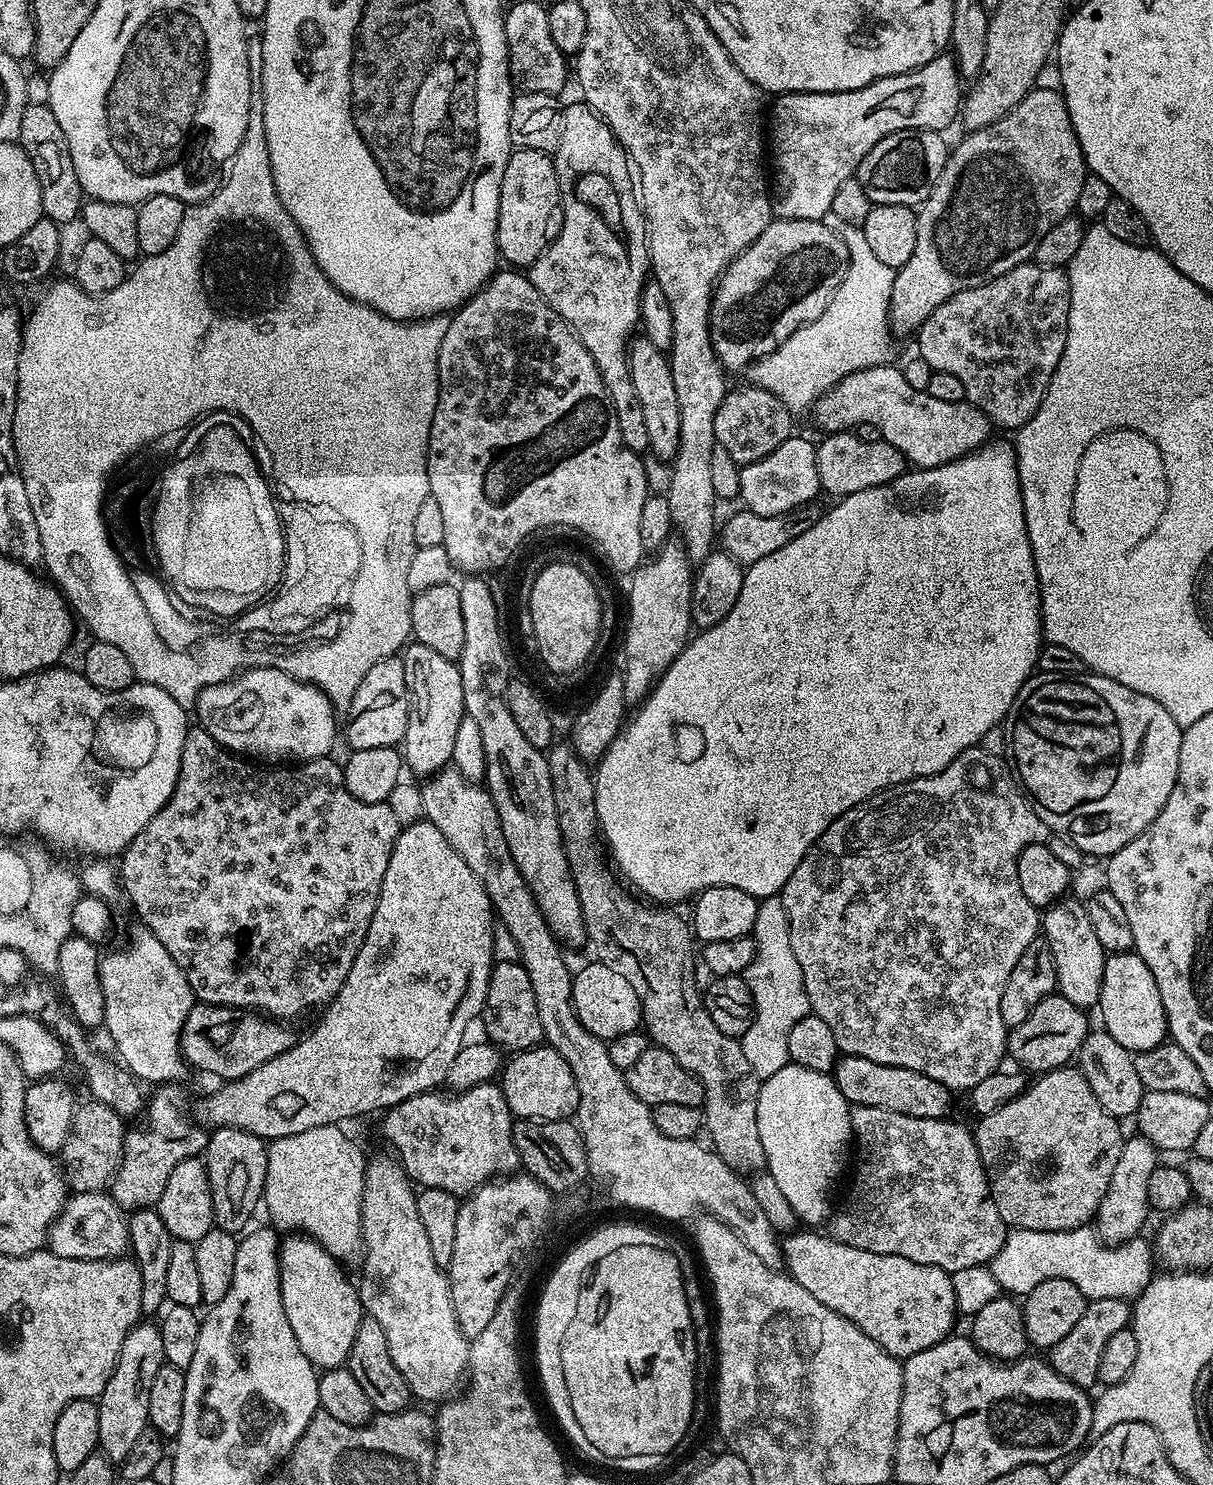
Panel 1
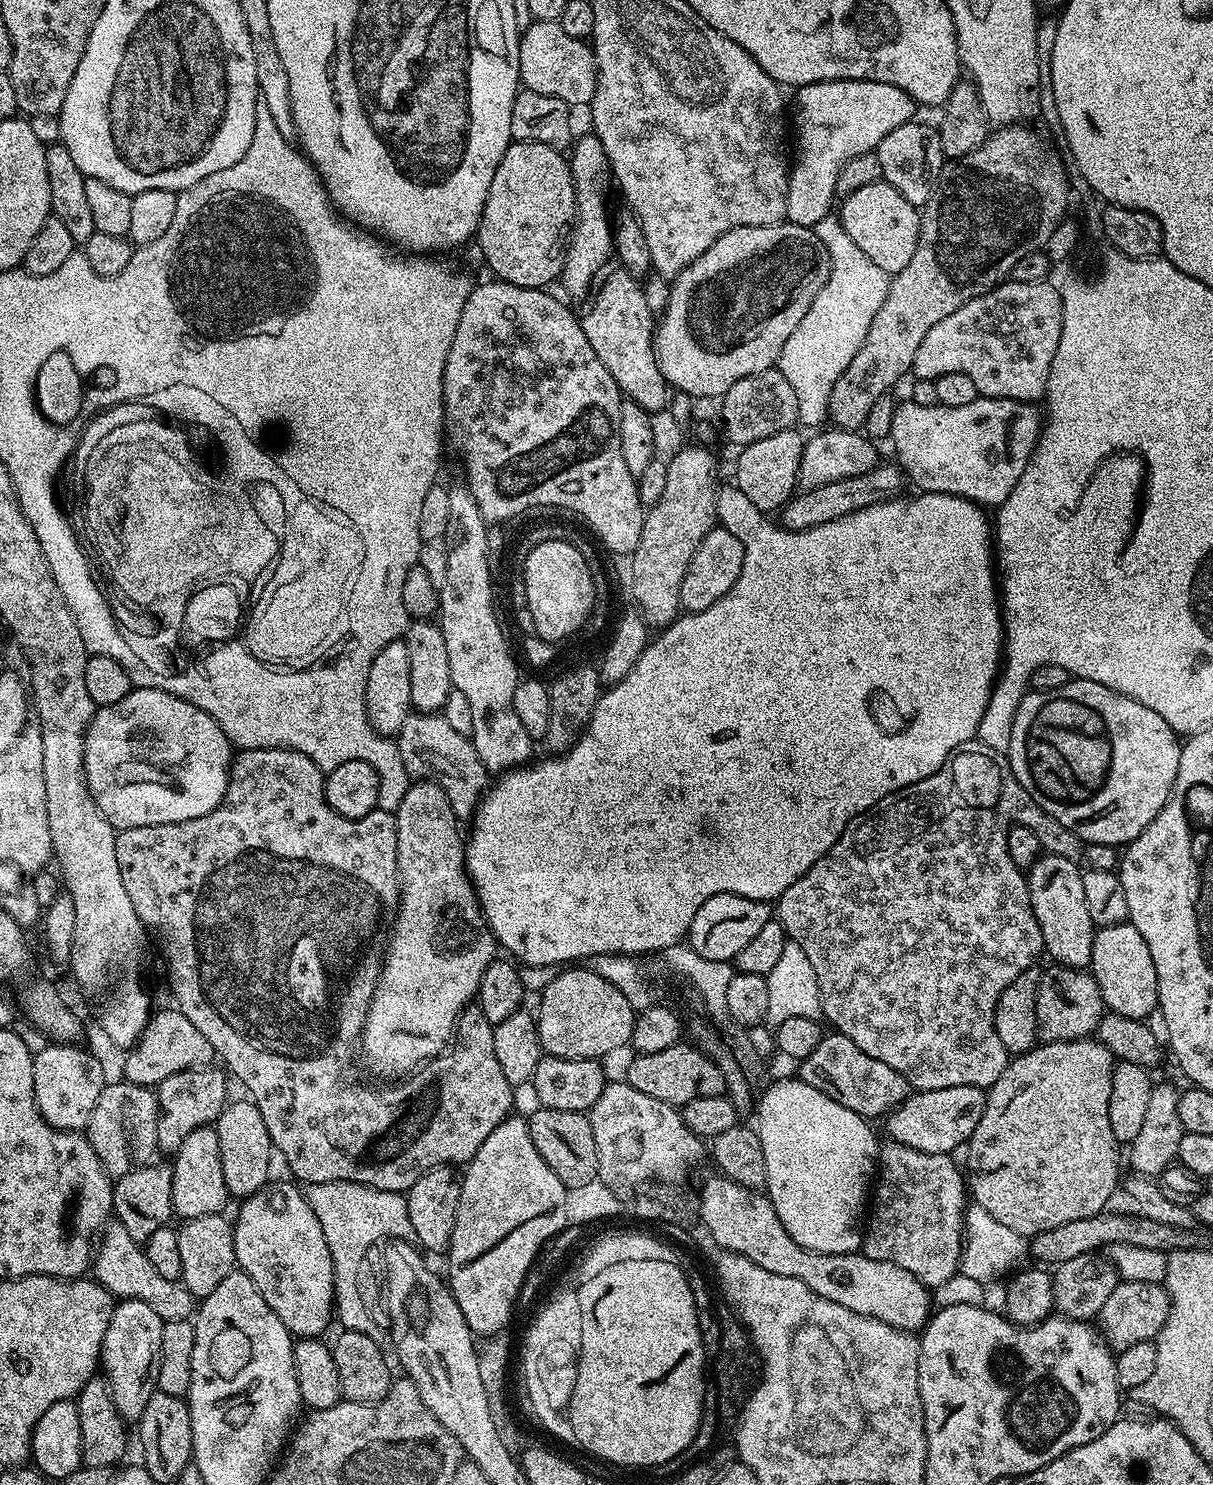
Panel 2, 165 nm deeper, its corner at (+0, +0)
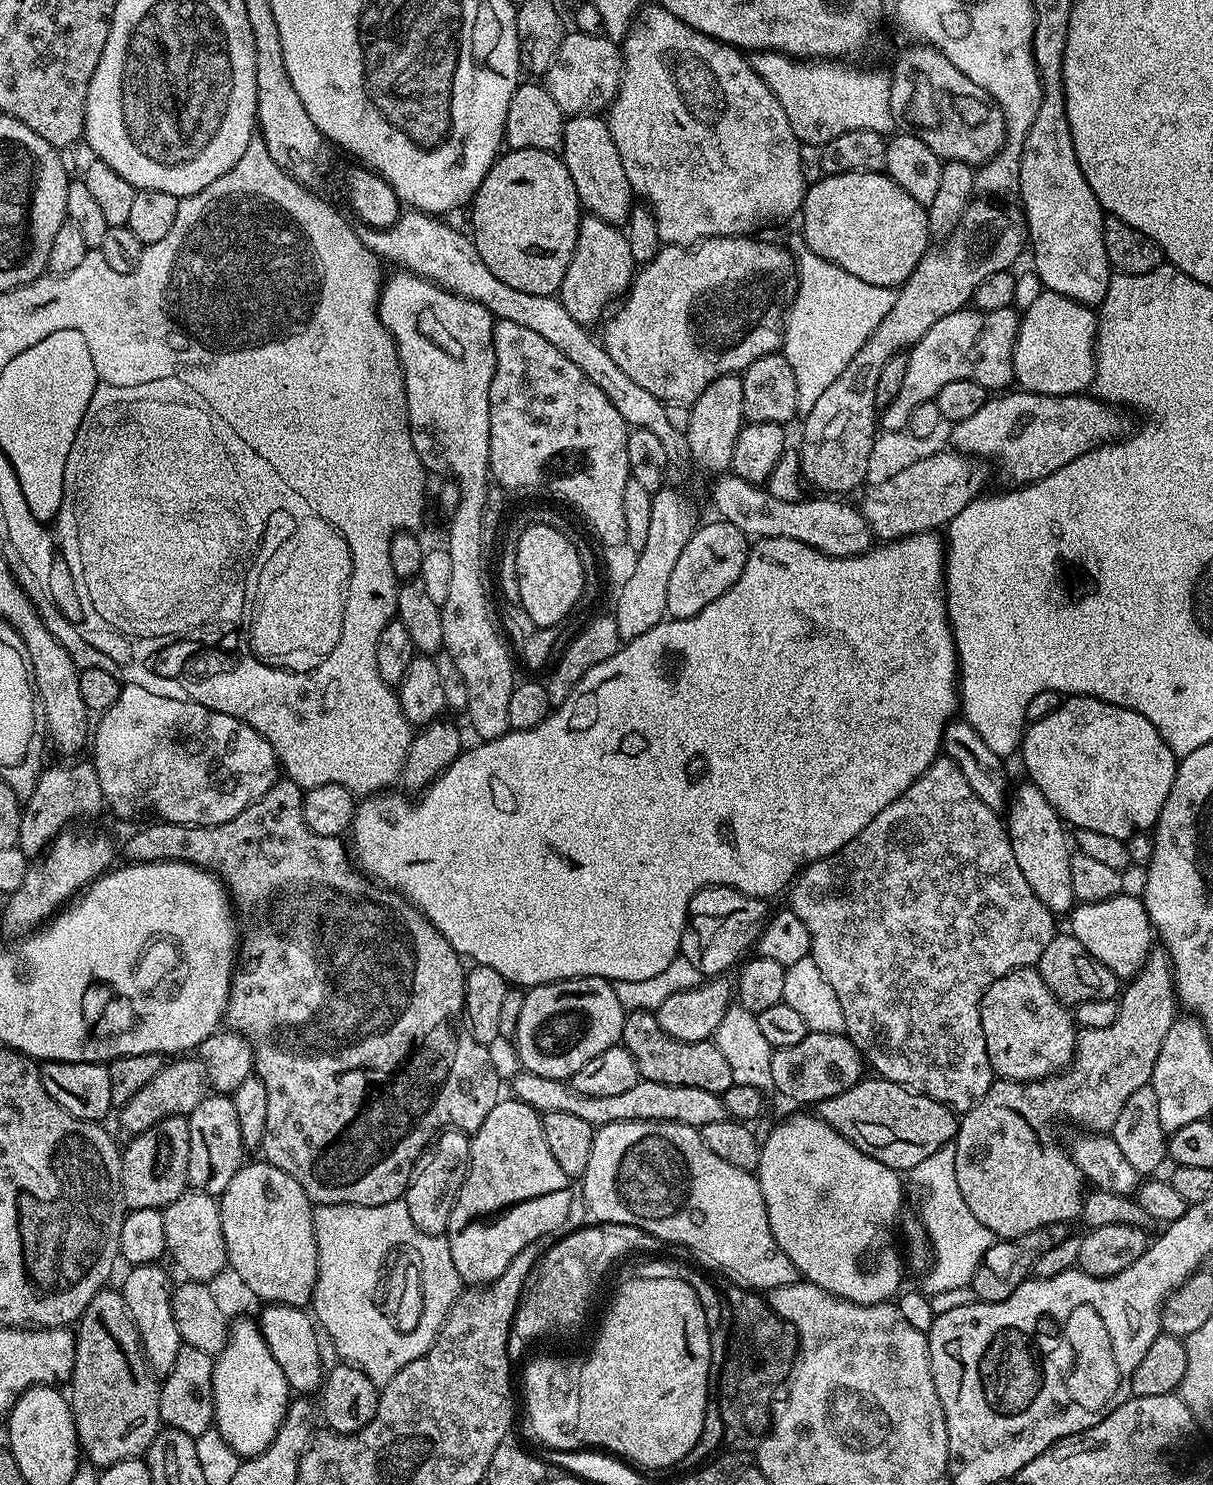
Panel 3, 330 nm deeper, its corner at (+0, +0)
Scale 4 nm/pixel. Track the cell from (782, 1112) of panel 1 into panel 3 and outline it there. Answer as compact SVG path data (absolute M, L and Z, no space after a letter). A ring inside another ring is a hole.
M812 1114L812 1116L792 1116L789 1120L782 1121L768 1137L763 1137L760 1145L760 1165L754 1172L760 1181L762 1198L766 1202L770 1230L778 1242L782 1254L786 1254L786 1258L790 1258L790 1262L794 1262L794 1266L799 1270L803 1279L814 1286L822 1286L822 1290L835 1296L841 1296L843 1300L850 1300L855 1304L882 1304L891 1301L901 1291L900 1279L903 1278L904 1272L906 1273L906 1268L902 1263L901 1249L898 1247L898 1221L901 1219L900 1207L904 1204L904 1188L900 1185L901 1173L897 1172L895 1168L886 1166L882 1162L878 1162L878 1158L858 1150L858 1146L854 1146L850 1140L842 1138L842 1134L838 1134L838 1130L831 1128L825 1120L820 1119L819 1115Z

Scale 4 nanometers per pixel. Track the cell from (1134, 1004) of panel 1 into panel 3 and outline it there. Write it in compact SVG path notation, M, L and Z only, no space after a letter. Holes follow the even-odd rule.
M1121 894L1089 904L1077 903L1070 913L1070 935L1082 942L1084 949L1095 960L1102 962L1112 973L1121 978L1131 978L1143 969L1149 952L1154 948L1154 929L1144 909L1143 899Z

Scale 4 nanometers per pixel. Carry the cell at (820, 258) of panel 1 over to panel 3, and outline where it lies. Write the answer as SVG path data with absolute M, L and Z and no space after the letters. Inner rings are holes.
M748 234L710 236L691 247L670 244L633 275L621 308L611 313L612 320L603 321L602 343L606 354L642 390L650 390L659 400L688 406L710 382L743 373L758 358L781 351L784 322L796 297L796 256L768 240L752 239L756 238Z

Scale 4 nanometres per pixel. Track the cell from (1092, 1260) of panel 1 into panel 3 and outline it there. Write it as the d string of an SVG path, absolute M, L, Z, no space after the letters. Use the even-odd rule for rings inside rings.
M955 1143L942 1146L942 1150L934 1150L930 1158L918 1162L910 1170L910 1177L924 1191L924 1201L920 1204L918 1219L924 1226L924 1233L932 1245L932 1255L927 1272L923 1273L923 1291L929 1297L942 1294L942 1290L958 1290L967 1288L972 1283L974 1274L990 1246L994 1237L974 1213L966 1206L966 1198L962 1198L962 1190L958 1190L958 1178L954 1174Z

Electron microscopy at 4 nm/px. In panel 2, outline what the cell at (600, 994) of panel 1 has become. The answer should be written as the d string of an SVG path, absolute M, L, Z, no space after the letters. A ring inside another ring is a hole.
M568 966L539 993L540 1012L535 1013L541 1049L549 1056L567 1060L600 1060L632 1038L636 1013L630 1002L622 998L606 978L594 974L586 966Z

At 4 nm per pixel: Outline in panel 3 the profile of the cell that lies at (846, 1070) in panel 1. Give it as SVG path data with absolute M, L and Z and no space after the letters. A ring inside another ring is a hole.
M809 1032L798 1046L782 1046L775 1049L770 1058L770 1074L774 1078L772 1088L780 1091L788 1100L796 1104L819 1104L826 1098L834 1098L834 1094L842 1094L850 1090L850 1086L860 1083L866 1072L866 1061L860 1051L852 1045L847 1035L838 1032Z

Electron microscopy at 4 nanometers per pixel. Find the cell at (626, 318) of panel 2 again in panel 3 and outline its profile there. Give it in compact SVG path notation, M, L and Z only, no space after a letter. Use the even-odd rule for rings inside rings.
M588 214L581 219L574 254L570 266L566 266L566 278L562 278L558 299L576 323L591 326L609 311L611 300L619 301L627 293L633 275L634 261L627 235L617 225Z

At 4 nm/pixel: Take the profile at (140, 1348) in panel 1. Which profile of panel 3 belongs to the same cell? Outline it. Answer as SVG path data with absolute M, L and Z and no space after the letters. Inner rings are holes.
M159 1263L137 1264L129 1267L124 1276L124 1288L122 1295L128 1313L132 1315L138 1334L140 1345L144 1348L144 1359L148 1361L149 1368L157 1377L168 1375L174 1366L174 1358L178 1358L178 1350L182 1347L182 1341L178 1334L176 1319L172 1313L172 1292L168 1288L168 1276L160 1269Z

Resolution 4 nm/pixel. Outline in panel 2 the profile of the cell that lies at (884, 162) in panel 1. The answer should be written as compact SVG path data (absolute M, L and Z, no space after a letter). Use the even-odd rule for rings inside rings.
M916 123L898 124L894 130L890 130L890 134L882 138L875 154L878 166L882 166L883 183L894 186L894 190L898 190L906 202L923 206L932 196L932 188L946 163L946 157L940 145L939 131L933 125L931 128L928 124Z

